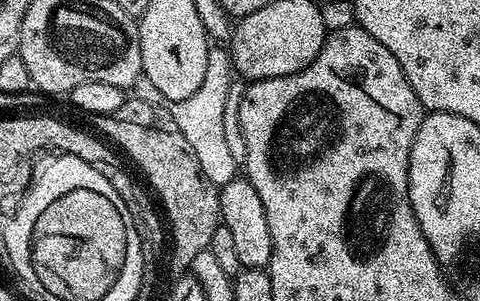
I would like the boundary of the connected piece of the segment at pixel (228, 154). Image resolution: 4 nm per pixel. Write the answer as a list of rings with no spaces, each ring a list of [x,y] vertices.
[[[217,43],[207,51],[207,71],[203,74],[203,83],[187,99],[172,102],[177,131],[185,137],[195,150],[199,165],[210,184],[222,187],[239,173],[239,161],[233,158],[233,149],[225,138],[225,112],[230,112],[229,92],[233,89],[233,58],[224,44]]]

